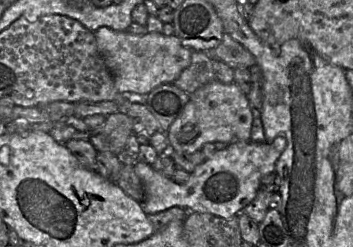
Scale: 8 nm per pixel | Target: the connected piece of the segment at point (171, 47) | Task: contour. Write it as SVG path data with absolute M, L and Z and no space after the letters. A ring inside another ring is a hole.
M108 27L97 29L94 34L97 48L113 76L115 87L122 94L147 95L160 85L173 83L191 62L193 51L185 48L181 43L181 39L175 35L166 36L162 33L149 32L145 34L131 34L127 31L114 31Z

